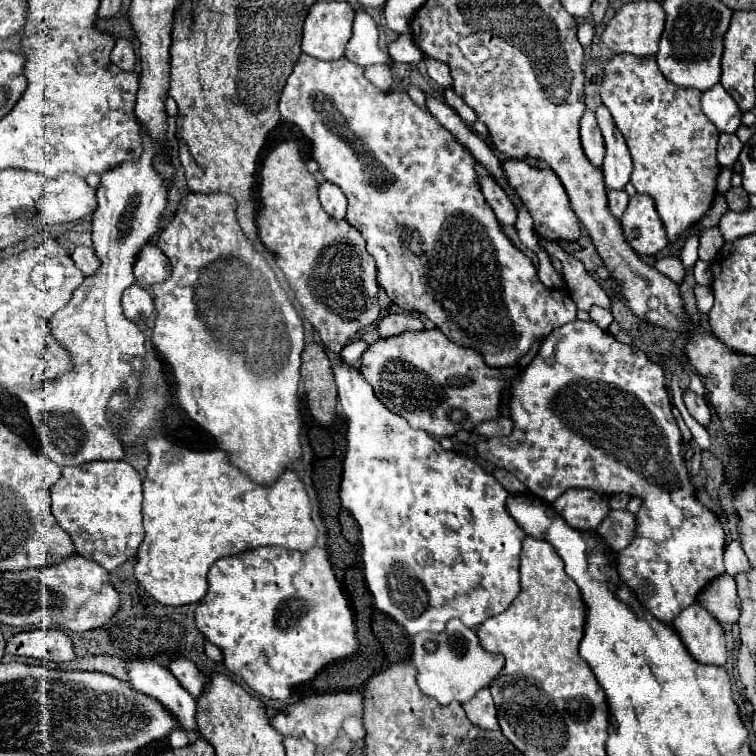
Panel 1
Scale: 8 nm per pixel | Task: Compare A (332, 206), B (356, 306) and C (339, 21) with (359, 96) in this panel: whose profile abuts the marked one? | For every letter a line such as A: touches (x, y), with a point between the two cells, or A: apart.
A: touches (343, 194)
B: touches (366, 249)
C: touches (322, 59)

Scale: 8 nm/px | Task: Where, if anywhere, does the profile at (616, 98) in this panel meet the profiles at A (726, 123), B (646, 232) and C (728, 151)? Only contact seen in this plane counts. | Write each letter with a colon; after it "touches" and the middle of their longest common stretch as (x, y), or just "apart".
A: touches (707, 116)
B: touches (657, 213)
C: touches (716, 150)

